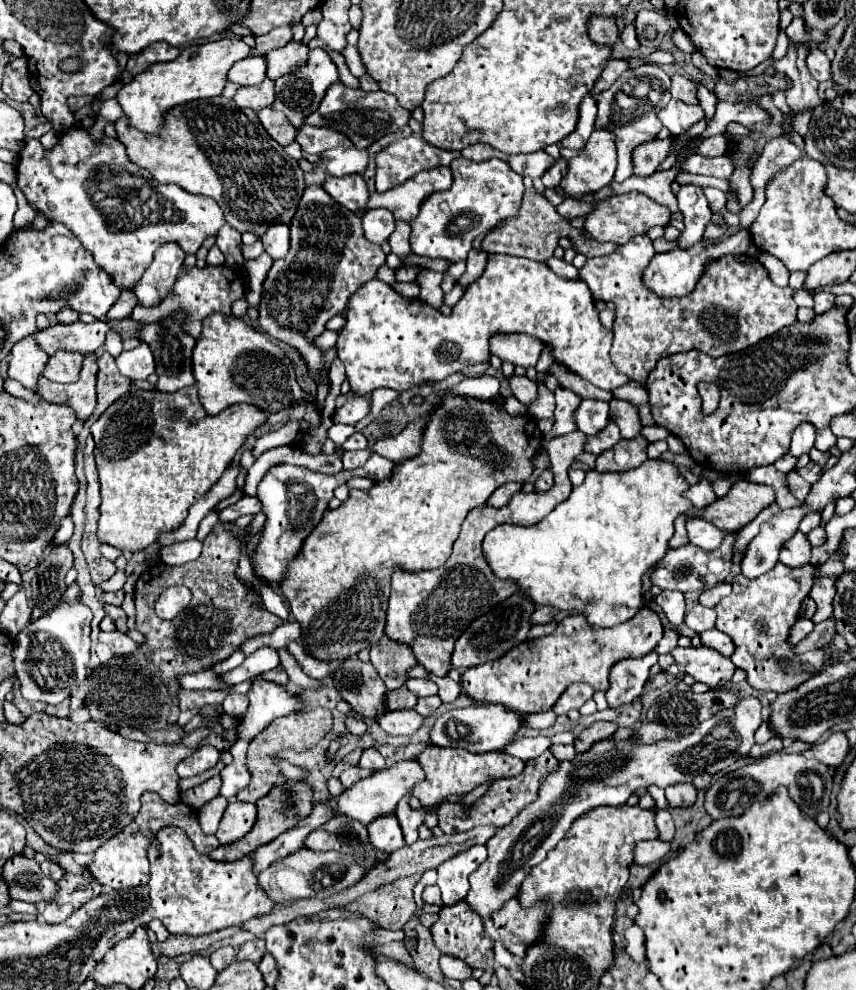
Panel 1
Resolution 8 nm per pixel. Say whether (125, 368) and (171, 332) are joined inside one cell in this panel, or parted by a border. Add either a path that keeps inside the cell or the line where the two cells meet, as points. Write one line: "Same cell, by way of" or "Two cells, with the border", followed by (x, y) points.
Two cells, with the border (140, 340), (144, 340), (146, 341), (146, 343), (148, 343), (148, 345), (151, 345), (152, 353), (154, 354), (154, 359), (156, 362), (156, 372)

